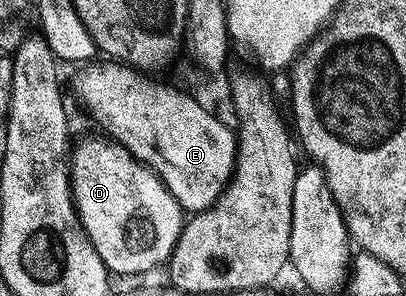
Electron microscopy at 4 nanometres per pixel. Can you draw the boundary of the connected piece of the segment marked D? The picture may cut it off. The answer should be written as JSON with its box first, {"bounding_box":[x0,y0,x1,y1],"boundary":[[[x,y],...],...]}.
{"bounding_box":[69,137,185,275],"boundary":[[[110,137],[83,139],[74,144],[69,155],[69,191],[73,196],[76,214],[87,240],[97,249],[108,272],[119,275],[139,275],[168,262],[183,232],[185,212],[177,200],[167,192],[167,186],[144,163],[133,158],[120,143]]]}

